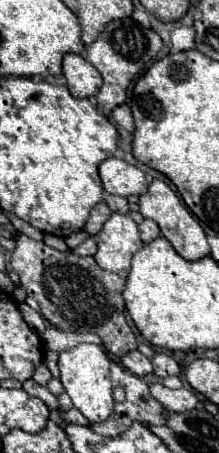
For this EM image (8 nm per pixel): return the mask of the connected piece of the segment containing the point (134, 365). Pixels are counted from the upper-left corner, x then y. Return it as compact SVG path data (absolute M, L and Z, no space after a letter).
M130 351L122 357L122 365L132 371L134 375L138 377L144 377L144 375L150 375L154 369L152 369L152 363L148 357L144 357L140 351Z

